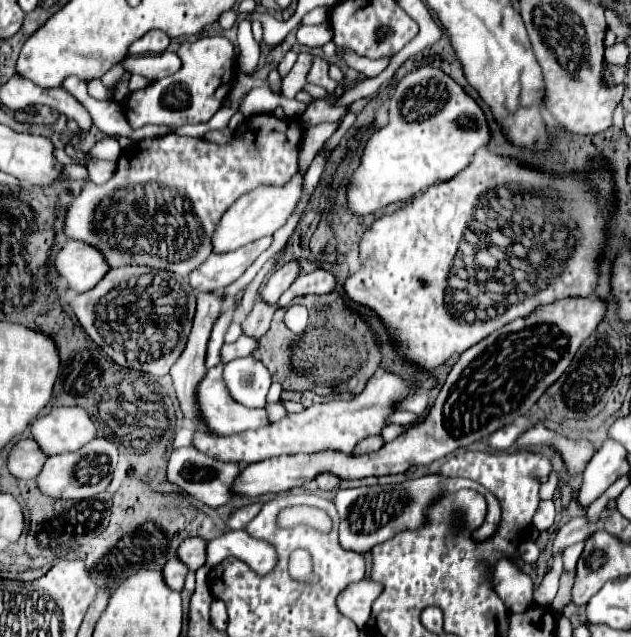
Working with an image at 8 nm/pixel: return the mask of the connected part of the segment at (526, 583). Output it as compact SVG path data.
M506 557L496 563L491 581L510 613L522 613L532 605L532 579Z

